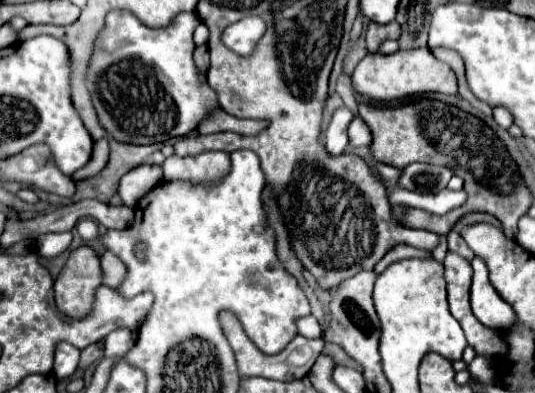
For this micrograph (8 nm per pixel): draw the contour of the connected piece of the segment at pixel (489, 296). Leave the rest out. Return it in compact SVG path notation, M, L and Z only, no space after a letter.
M474 256L472 268L474 268L474 278L472 278L472 288L470 288L472 290L470 302L472 302L474 316L492 330L498 330L498 332L508 330L516 322L514 310L490 286L488 268L480 256Z

